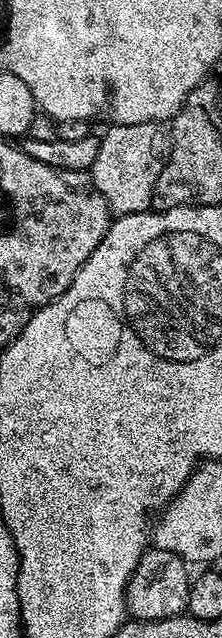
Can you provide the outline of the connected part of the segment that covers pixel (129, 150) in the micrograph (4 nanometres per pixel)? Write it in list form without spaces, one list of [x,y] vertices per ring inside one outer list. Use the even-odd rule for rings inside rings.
[[[157,121],[110,125],[107,130],[98,142],[96,163],[88,171],[90,178],[100,195],[104,195],[111,214],[123,217],[147,212],[154,204],[154,188],[160,171],[164,171],[170,157],[171,130]]]

